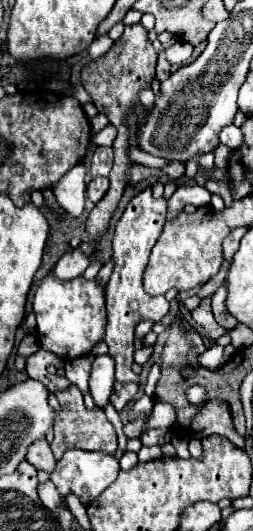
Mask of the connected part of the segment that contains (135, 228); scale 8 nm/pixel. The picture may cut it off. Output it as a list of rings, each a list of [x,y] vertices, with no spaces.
[[[147,187],[141,193],[137,193],[125,213],[121,215],[117,229],[115,229],[115,237],[113,237],[113,275],[105,287],[105,299],[107,299],[107,331],[105,331],[105,343],[109,345],[109,355],[115,359],[117,363],[117,371],[115,377],[117,381],[135,381],[139,383],[139,375],[135,375],[131,371],[133,365],[133,331],[137,327],[137,323],[141,321],[155,321],[159,323],[167,313],[169,313],[169,301],[159,295],[153,297],[149,293],[145,293],[143,283],[141,283],[141,275],[147,267],[147,259],[149,253],[155,245],[155,241],[159,239],[159,233],[165,225],[167,219],[167,199],[165,197],[153,197],[153,189]]]

